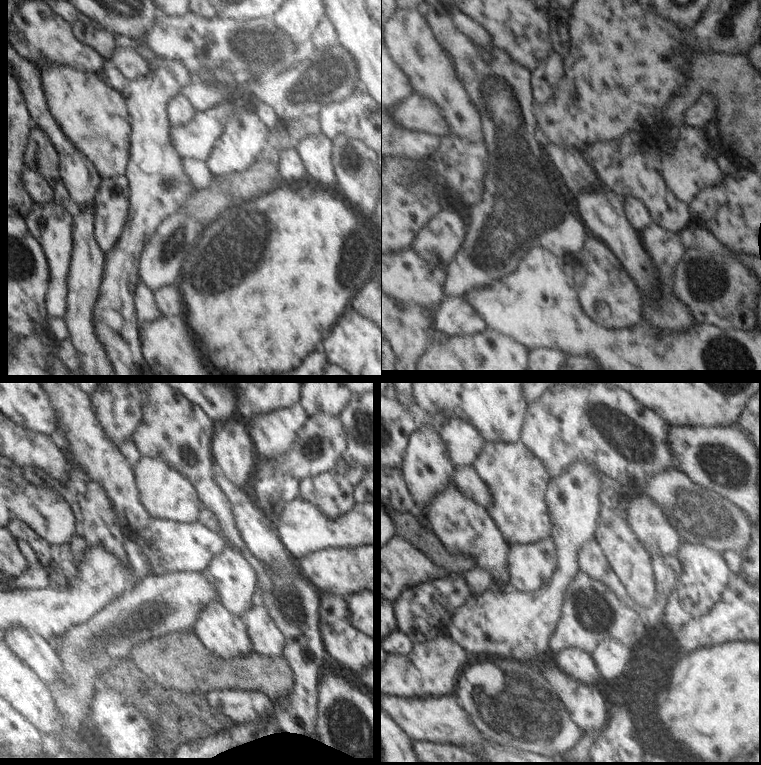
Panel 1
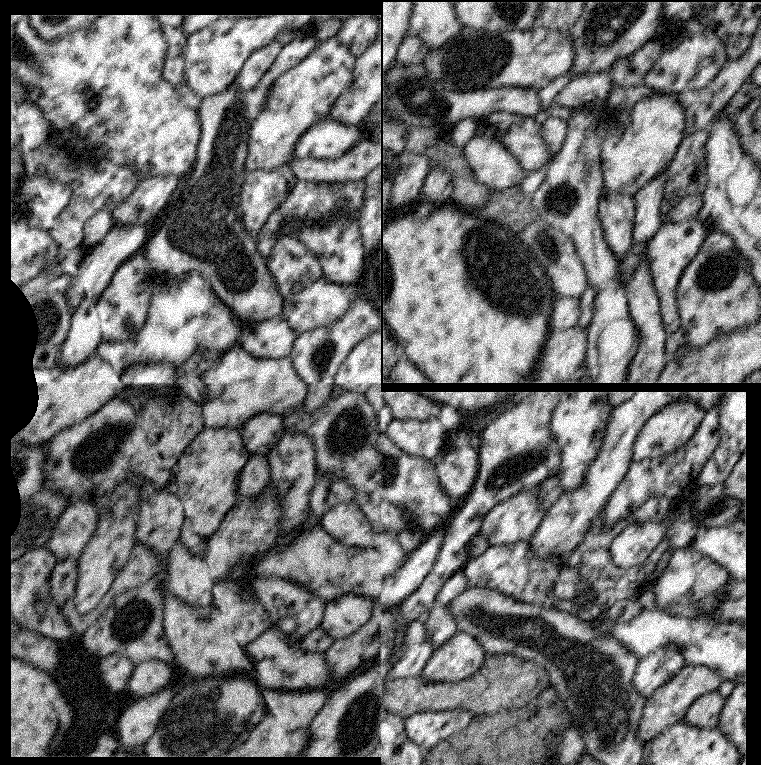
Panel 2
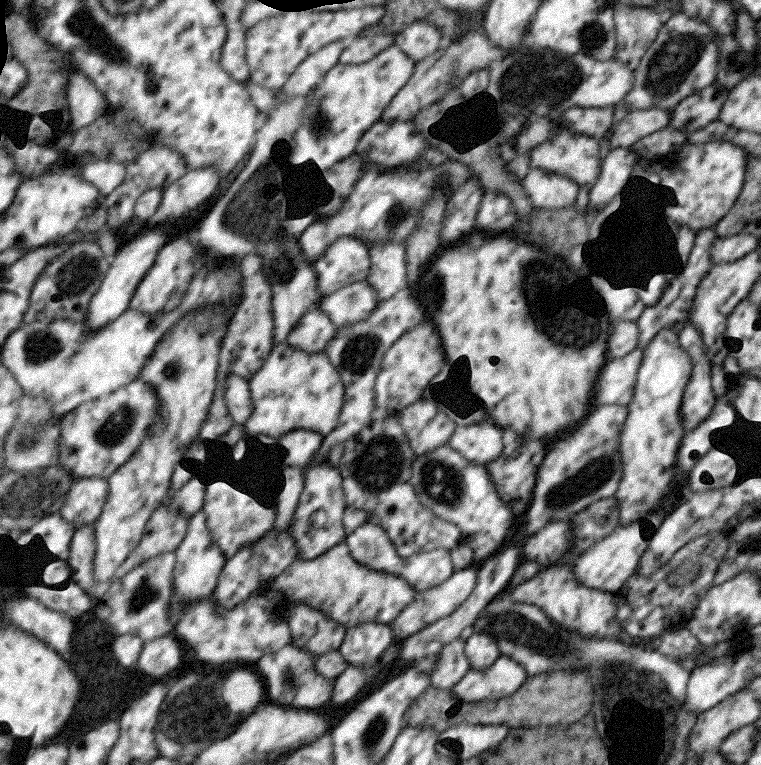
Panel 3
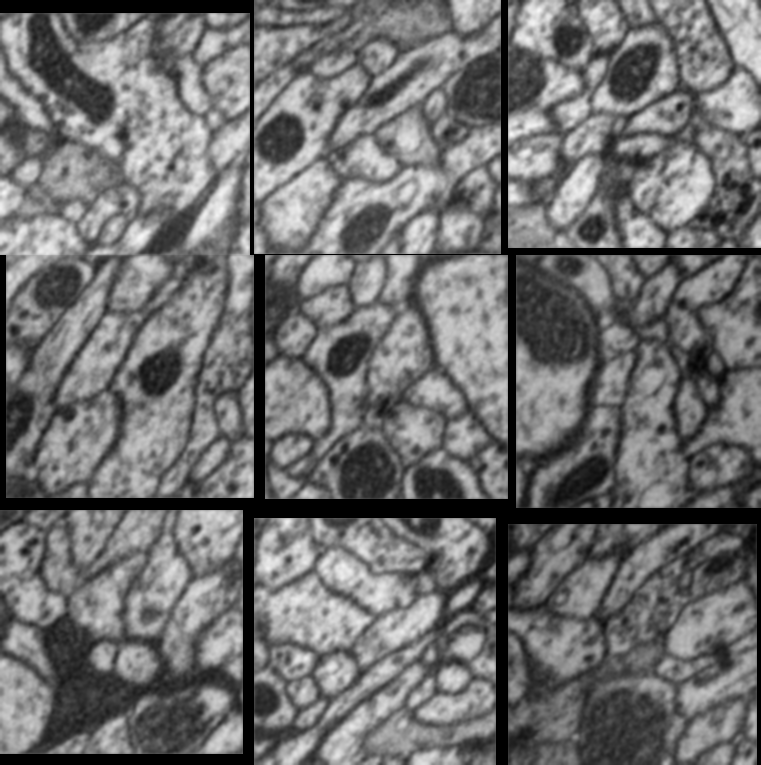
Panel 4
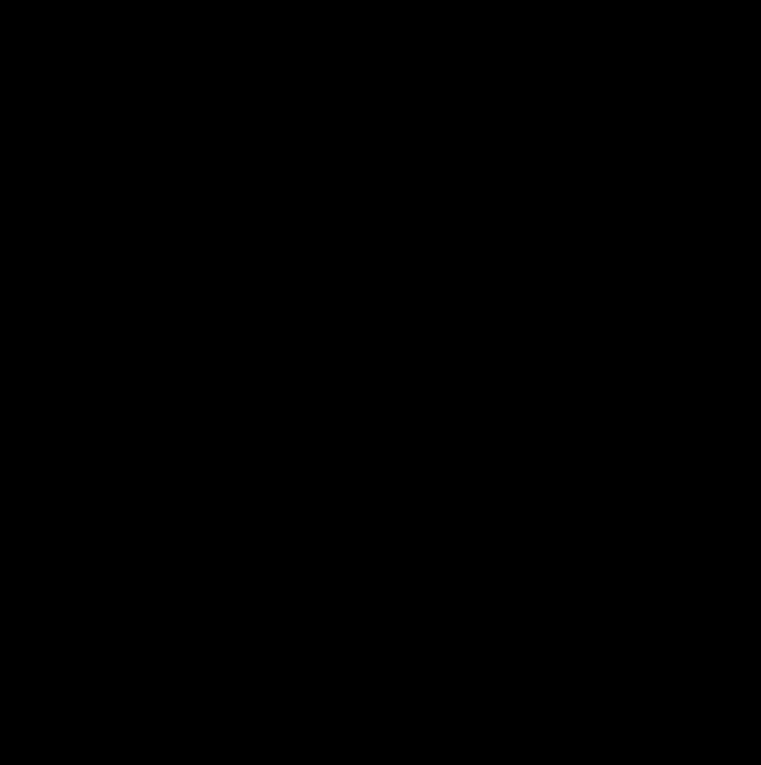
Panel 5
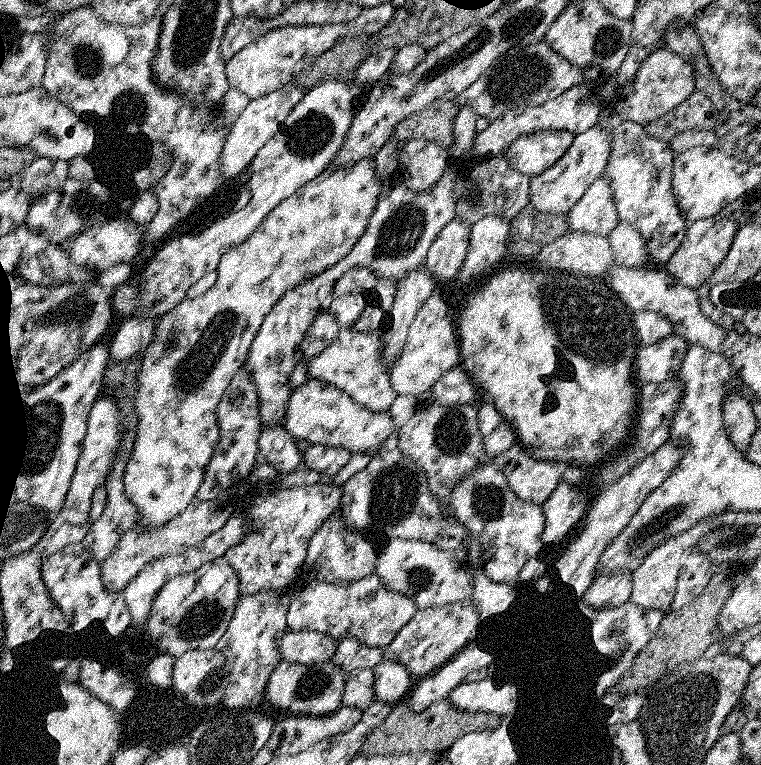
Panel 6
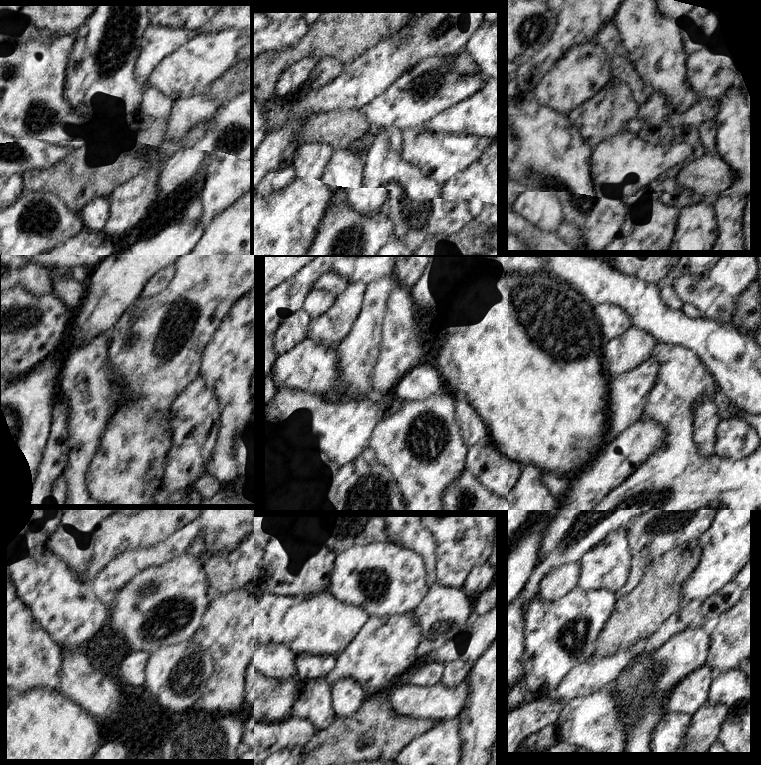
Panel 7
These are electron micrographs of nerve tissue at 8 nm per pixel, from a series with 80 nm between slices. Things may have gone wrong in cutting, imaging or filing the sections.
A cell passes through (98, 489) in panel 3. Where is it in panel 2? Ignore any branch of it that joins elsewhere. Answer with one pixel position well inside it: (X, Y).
(74, 528)

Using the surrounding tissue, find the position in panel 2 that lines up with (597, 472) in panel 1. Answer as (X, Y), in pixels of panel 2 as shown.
(132, 484)

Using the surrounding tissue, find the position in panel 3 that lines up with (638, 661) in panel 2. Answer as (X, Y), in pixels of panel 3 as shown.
(679, 689)

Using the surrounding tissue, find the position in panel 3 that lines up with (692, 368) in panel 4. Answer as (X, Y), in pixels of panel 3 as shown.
(708, 366)

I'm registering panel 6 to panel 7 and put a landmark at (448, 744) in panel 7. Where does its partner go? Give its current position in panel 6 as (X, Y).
(492, 742)

